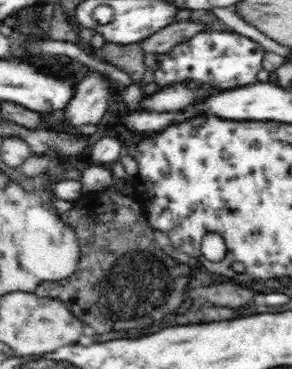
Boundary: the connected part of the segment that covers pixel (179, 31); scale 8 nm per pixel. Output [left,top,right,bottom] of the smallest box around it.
[139,20,211,56]

